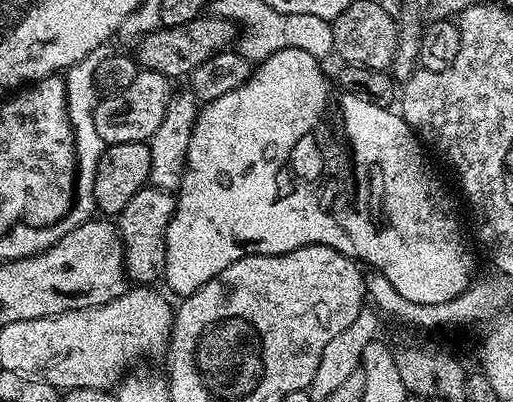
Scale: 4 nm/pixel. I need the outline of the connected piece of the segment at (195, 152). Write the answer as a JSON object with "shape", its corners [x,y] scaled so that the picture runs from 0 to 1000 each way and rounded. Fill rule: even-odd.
{"shape":[[[544,122],[542,129],[528,132],[517,149],[503,154],[491,169],[483,201],[466,211],[466,221],[450,221],[450,231],[435,231],[435,241],[405,249],[386,274],[380,321],[372,331],[372,361],[365,371],[357,450],[341,478],[345,520],[335,550],[329,552],[322,592],[326,659],[318,704],[324,704],[345,731],[345,739],[380,729],[396,709],[404,709],[411,689],[435,679],[442,659],[458,659],[458,649],[474,639],[567,629],[567,619],[583,619],[598,609],[637,609],[696,647],[706,659],[721,654],[727,662],[721,667],[729,677],[754,689],[754,699],[770,709],[770,729],[780,729],[784,739],[793,739],[793,749],[817,759],[856,759],[864,749],[879,749],[901,734],[924,701],[922,672],[928,669],[930,654],[922,647],[922,624],[914,617],[912,600],[906,597],[899,545],[891,537],[889,520],[883,517],[883,495],[875,488],[873,470],[852,448],[850,430],[836,425],[836,405],[828,398],[830,368],[813,328],[797,318],[793,301],[780,281],[756,266],[723,261],[723,251],[708,251],[708,241],[692,241],[684,231],[665,226],[661,236],[665,249],[657,256],[659,271],[665,274],[665,316],[653,318],[643,331],[641,346],[649,356],[665,353],[673,363],[673,376],[634,376],[628,386],[618,378],[618,353],[626,346],[618,313],[624,311],[626,294],[632,291],[634,274],[641,266],[641,206],[645,216],[643,189],[641,197],[634,189],[634,177],[626,164],[628,159],[614,139],[593,129],[591,122]]]}

